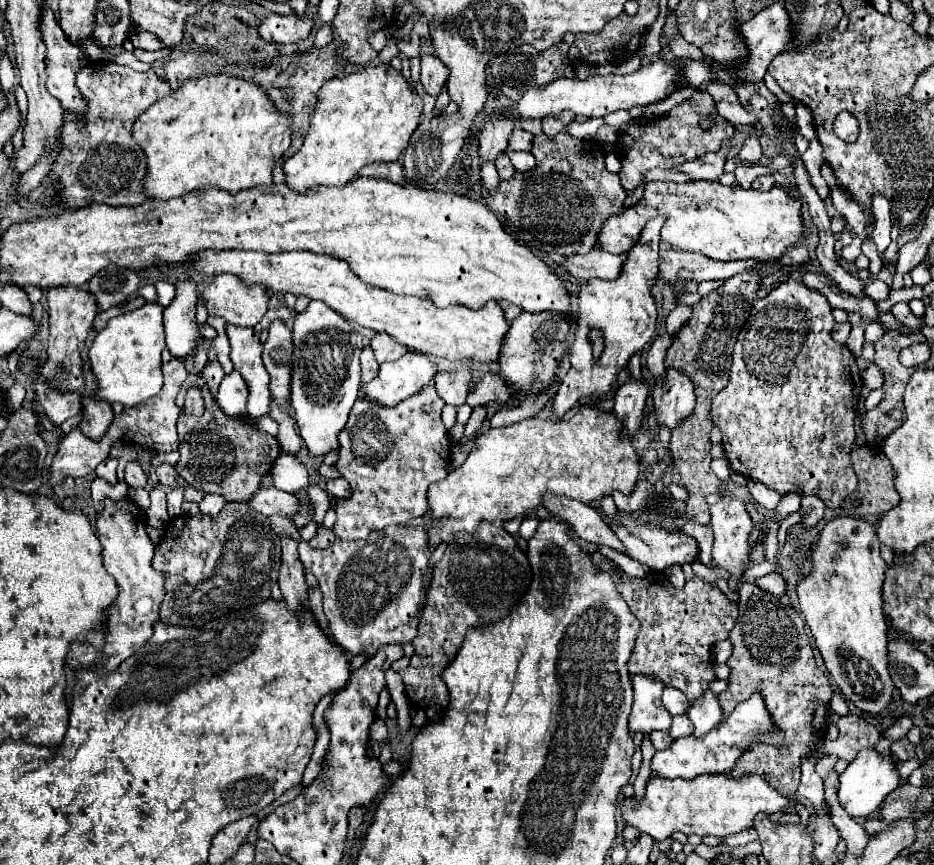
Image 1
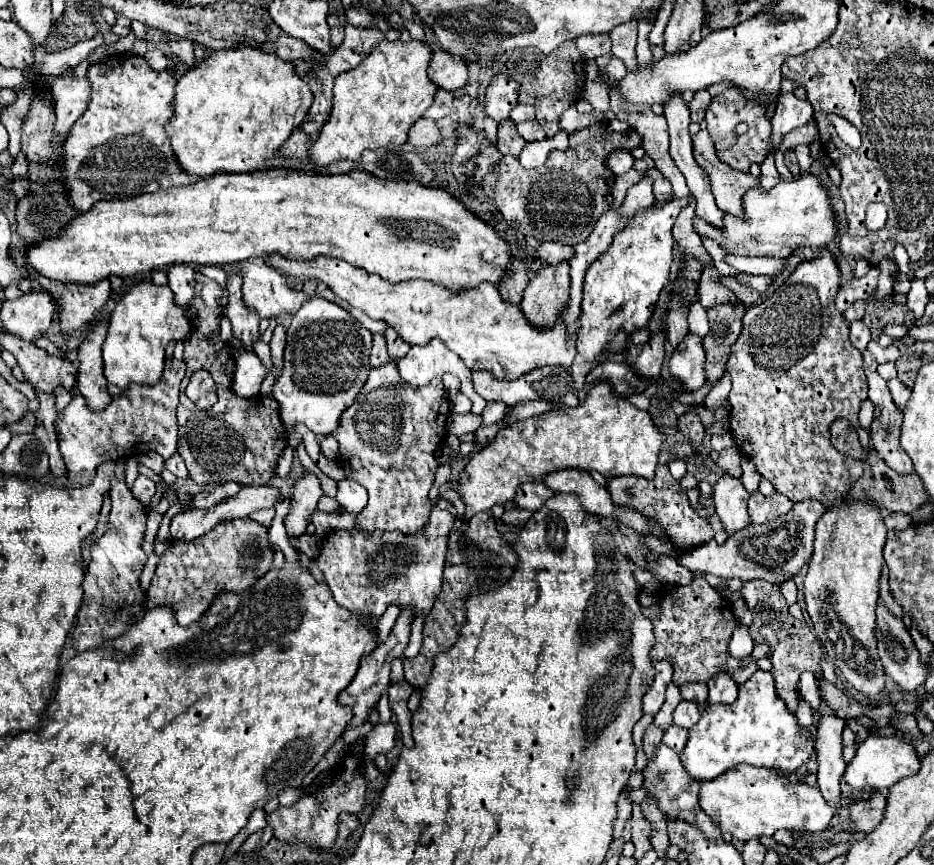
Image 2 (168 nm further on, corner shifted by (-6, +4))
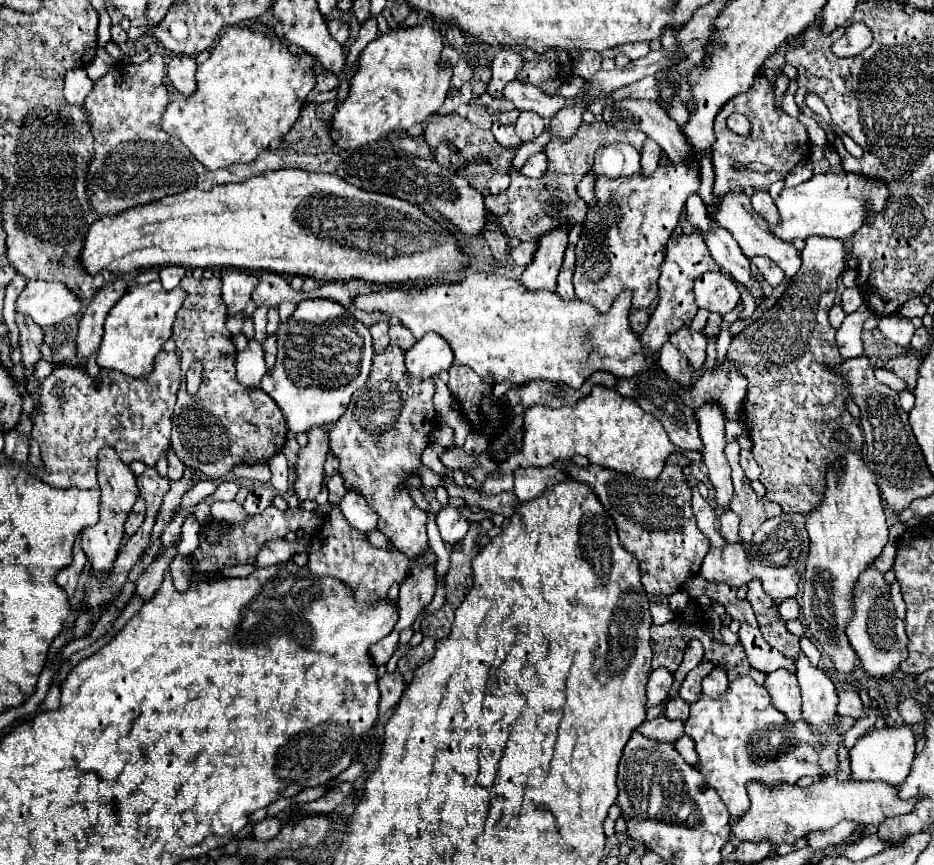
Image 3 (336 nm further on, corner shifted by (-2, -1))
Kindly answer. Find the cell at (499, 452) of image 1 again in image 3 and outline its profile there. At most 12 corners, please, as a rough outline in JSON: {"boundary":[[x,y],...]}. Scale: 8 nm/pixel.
{"boundary":[[597,385],[531,407],[491,477],[583,455],[657,479],[679,449],[635,399]]}

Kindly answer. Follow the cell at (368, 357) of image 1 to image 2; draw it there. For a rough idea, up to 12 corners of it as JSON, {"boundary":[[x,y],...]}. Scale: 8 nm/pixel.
{"boundary":[[383,334],[373,336],[371,368],[389,362]]}

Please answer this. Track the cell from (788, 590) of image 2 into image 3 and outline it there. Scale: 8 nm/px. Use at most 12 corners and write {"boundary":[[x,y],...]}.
{"boundary":[[785,599],[779,605],[783,621],[799,617],[799,601]]}

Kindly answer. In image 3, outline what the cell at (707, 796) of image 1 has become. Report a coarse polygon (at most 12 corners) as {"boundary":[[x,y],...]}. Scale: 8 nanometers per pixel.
{"boundary":[[825,777],[809,787],[749,783],[741,841],[793,845],[847,819],[905,815],[881,781]]}

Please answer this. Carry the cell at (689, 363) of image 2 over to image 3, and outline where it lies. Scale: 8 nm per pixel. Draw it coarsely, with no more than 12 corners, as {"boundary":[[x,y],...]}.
{"boundary":[[691,325],[673,331],[669,341],[685,353],[689,365],[705,363],[707,335]]}

